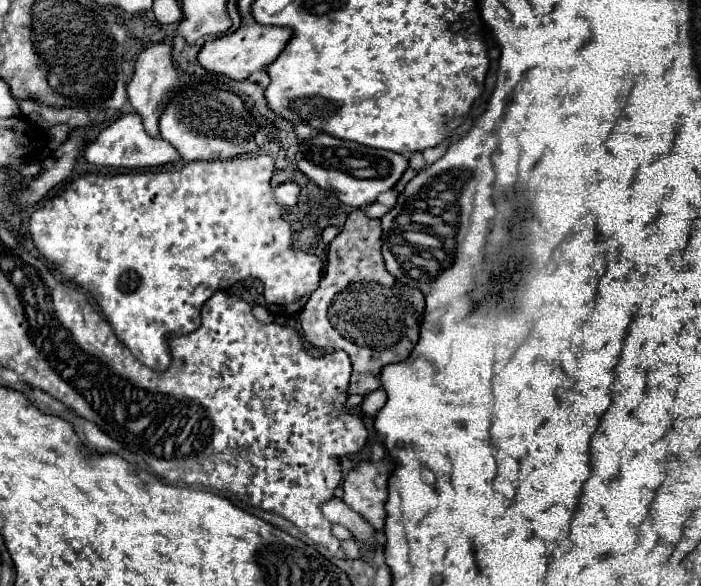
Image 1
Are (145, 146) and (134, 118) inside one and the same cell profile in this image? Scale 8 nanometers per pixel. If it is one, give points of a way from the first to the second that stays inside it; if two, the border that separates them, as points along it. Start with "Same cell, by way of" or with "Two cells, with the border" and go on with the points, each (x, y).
Same cell, by way of (137, 137)

